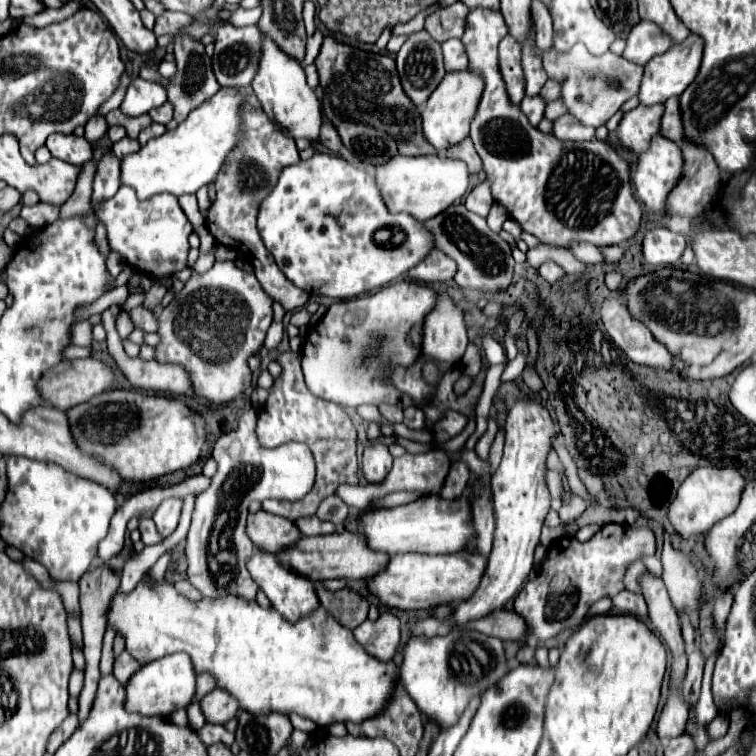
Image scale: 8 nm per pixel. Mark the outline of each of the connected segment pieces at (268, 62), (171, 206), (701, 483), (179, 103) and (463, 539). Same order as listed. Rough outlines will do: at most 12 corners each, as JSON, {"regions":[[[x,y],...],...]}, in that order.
{"regions":[[[262,33],[252,89],[290,137],[318,141],[302,65]],[[174,195],[102,203],[110,247],[154,279],[186,267],[192,223]],[[694,469],[668,507],[682,539],[736,511],[736,469]],[[176,37],[176,73],[164,89],[174,119],[218,89],[204,45]],[[466,497],[368,511],[368,545],[456,553],[476,529]]]}

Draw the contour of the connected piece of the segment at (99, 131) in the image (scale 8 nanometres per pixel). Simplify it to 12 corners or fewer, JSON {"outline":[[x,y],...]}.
{"outline":[[90,117],[86,123],[86,139],[100,141],[108,125],[104,117]]}

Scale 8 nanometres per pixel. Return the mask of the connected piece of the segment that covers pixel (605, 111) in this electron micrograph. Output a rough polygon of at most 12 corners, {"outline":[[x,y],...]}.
{"outline":[[584,45],[540,51],[582,125],[604,125],[640,87],[642,67]]}

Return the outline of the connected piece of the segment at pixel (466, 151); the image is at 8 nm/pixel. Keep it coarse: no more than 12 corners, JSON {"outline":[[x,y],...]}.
{"outline":[[466,137],[446,151],[450,159],[460,159],[472,175],[482,173],[482,161]]}

